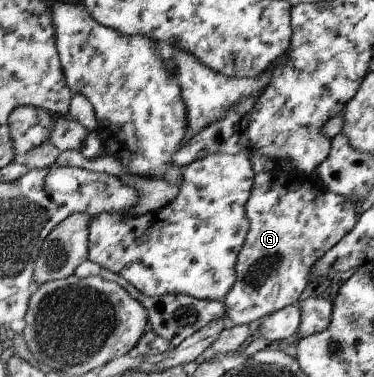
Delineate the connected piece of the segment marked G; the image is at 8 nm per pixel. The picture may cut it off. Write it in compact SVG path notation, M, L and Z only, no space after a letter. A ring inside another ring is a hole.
M276 168L269 173L255 173L255 180L252 181L252 192L247 200L247 204L244 206L244 213L248 218L248 232L244 238L244 244L236 258L236 282L233 284L229 294L227 294L223 300L224 306L227 307L227 316L231 325L254 325L261 319L267 317L271 313L275 313L277 309L283 309L287 305L293 305L293 302L299 298L299 294L303 292L303 288L307 286L310 280L313 278L310 276L309 269L311 265L327 252L332 246L335 246L355 224L355 212L353 212L353 206L347 202L341 195L336 195L331 191L327 191L323 188L323 185L313 174L303 175L297 174L292 169L280 169Z

